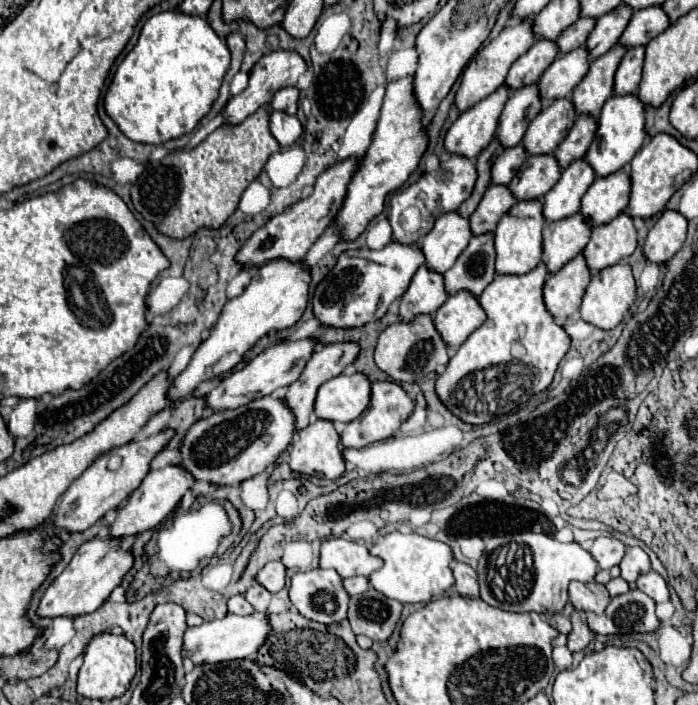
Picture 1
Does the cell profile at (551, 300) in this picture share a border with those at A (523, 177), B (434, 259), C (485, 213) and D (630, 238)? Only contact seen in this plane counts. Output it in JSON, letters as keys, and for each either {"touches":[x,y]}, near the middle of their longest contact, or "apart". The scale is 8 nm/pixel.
{"A":"apart","B":"apart","C":"apart","D":{"touches":[586,262]}}

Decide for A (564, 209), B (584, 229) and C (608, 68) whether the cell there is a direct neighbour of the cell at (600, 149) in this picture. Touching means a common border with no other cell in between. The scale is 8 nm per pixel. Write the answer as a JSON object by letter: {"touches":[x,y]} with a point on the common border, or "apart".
{"A":{"touches":[590,166]},"B":"apart","C":{"touches":[604,103]}}

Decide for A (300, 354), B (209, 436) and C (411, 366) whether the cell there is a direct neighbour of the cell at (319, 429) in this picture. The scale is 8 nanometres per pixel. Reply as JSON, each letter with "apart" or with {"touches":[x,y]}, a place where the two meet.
{"A":"apart","B":{"touches":[293,441]},"C":"apart"}

